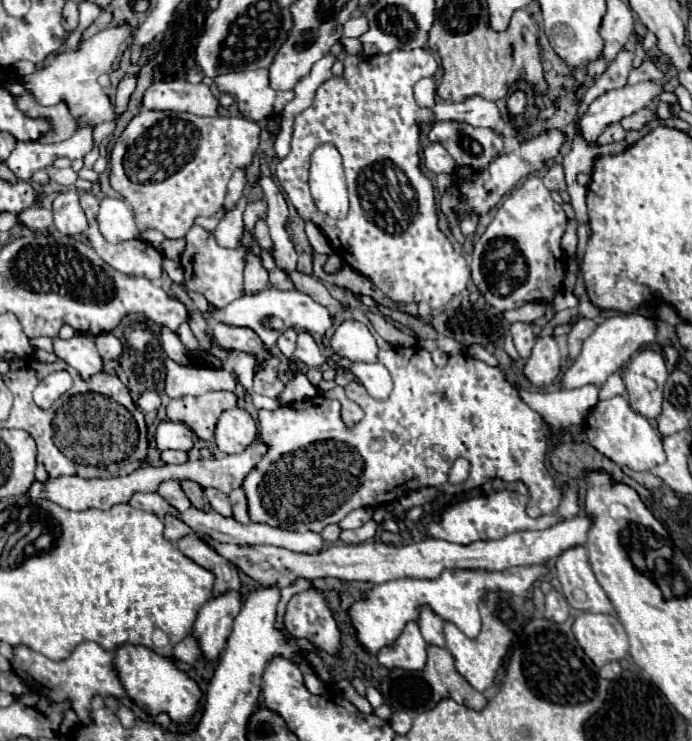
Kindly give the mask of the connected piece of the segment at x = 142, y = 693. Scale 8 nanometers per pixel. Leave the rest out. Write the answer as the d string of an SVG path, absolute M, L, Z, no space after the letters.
M121 645L115 655L115 667L119 671L119 677L129 693L129 697L143 711L147 711L151 715L165 711L165 713L169 713L169 717L173 721L179 721L179 723L189 721L189 717L195 713L201 691L199 691L197 683L193 679L189 679L183 671L179 671L169 657L161 657L141 645Z

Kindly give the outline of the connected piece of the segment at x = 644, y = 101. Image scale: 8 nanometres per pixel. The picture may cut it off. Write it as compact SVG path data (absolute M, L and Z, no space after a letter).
M643 81L637 85L625 85L620 89L607 91L605 95L597 97L581 117L579 123L583 137L587 141L597 141L597 137L609 123L621 121L623 117L649 107L663 91L663 85L657 81Z

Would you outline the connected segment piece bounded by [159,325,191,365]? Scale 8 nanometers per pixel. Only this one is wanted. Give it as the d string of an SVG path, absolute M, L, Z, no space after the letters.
M165 325L159 327L159 337L161 337L161 345L163 345L163 351L177 363L181 365L189 365L191 363L191 355L189 351L185 349L185 345L179 341L179 337Z

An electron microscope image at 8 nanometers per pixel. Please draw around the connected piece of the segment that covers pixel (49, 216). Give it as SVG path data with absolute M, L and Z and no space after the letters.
M33 205L33 207L19 213L19 221L29 229L39 231L39 229L47 229L53 223L53 213L49 209L45 209L45 207Z

